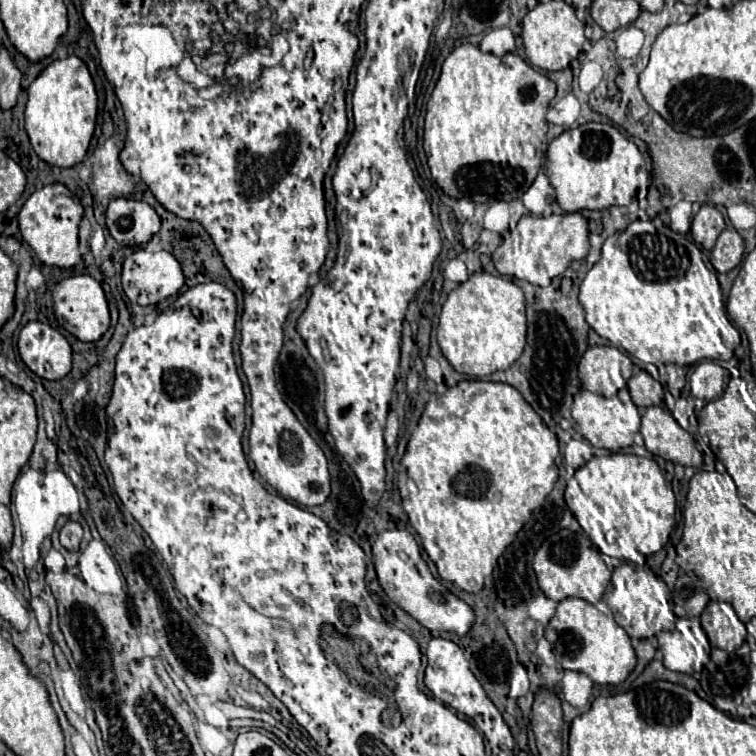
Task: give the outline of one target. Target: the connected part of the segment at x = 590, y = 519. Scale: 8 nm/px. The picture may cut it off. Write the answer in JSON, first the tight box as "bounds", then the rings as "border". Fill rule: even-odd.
{"bounds":[565,453,675,565],"border":[[[611,453],[607,457],[593,457],[587,465],[579,467],[565,489],[565,501],[579,521],[583,531],[599,547],[601,553],[617,557],[621,561],[633,561],[639,565],[639,553],[653,555],[669,539],[669,533],[675,525],[675,495],[671,485],[665,481],[655,459],[629,455],[629,453]]]}

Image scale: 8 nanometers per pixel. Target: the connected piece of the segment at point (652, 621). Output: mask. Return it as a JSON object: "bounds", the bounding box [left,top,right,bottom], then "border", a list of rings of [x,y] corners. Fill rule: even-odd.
{"bounds":[603,563,677,639],"border":[[[621,563],[615,567],[611,585],[603,595],[603,601],[613,611],[617,625],[621,625],[629,637],[647,639],[661,631],[673,631],[677,617],[669,603],[669,591],[661,577],[653,575],[647,567],[636,566],[633,563]]]}

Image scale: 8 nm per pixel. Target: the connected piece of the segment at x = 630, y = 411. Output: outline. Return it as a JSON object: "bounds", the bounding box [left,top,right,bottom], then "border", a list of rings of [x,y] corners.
{"bounds":[571,387,641,449],"border":[[[627,387],[618,391],[617,395],[607,399],[591,391],[579,391],[575,395],[575,401],[571,405],[571,417],[577,423],[579,433],[593,445],[593,447],[603,447],[603,449],[623,449],[633,445],[633,437],[639,431],[641,415],[633,403]]]}

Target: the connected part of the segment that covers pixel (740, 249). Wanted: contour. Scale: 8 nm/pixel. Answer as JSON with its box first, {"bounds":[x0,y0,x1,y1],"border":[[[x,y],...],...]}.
{"bounds":[711,227,745,273],"border":[[[727,227],[719,235],[717,245],[711,251],[711,265],[719,273],[727,273],[741,263],[743,253],[745,253],[745,243],[743,243],[741,235],[733,227]]]}

